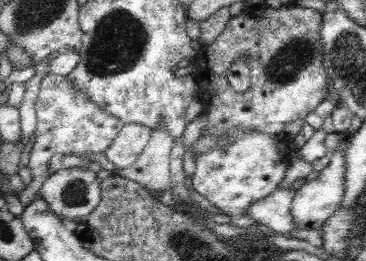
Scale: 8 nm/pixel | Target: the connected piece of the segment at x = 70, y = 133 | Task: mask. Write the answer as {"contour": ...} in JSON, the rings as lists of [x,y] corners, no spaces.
{"contour":[[[51,72],[41,80],[34,106],[37,121],[29,164],[34,178],[30,186],[17,196],[24,208],[36,200],[44,180],[51,175],[46,166],[53,156],[85,158],[85,155],[103,153],[125,125],[98,106],[83,90],[78,90],[69,78]]]}

